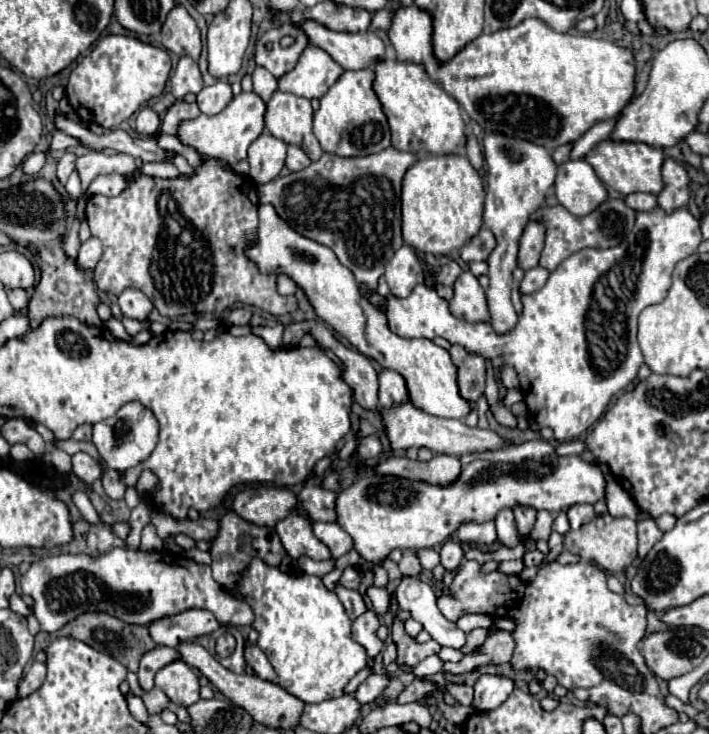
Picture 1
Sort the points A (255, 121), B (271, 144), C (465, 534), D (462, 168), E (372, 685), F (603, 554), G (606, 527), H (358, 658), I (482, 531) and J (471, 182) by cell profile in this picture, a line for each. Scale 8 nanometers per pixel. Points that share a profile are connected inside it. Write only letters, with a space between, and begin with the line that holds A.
A
B
C I
D J
E
F G
H

